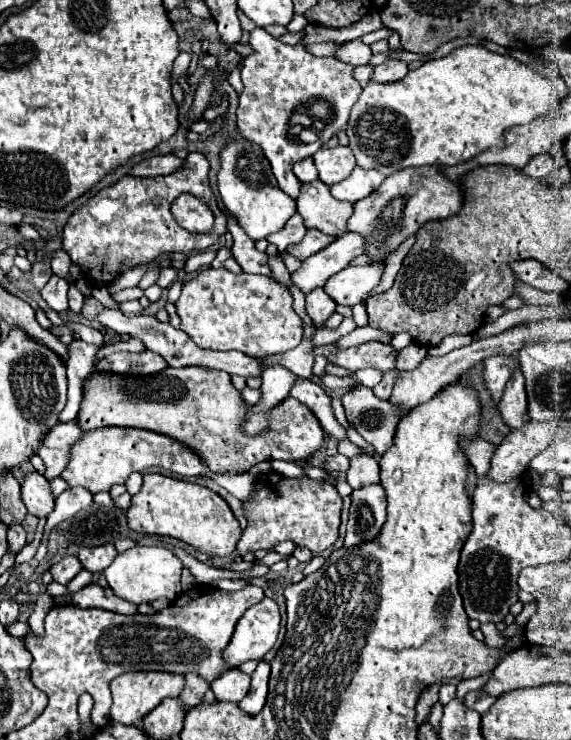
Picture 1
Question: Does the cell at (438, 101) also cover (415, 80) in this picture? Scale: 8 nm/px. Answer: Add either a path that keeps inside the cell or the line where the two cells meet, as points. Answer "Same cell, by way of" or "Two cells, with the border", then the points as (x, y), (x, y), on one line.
Same cell, by way of (420, 94)

